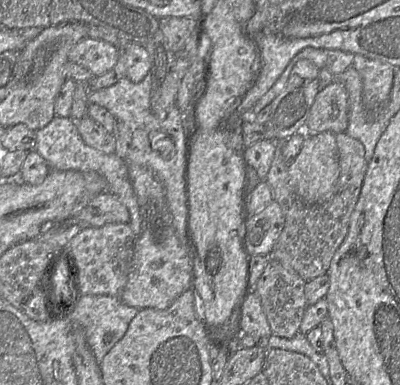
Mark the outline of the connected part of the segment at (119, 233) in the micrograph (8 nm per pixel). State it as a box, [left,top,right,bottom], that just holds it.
[61,223,136,296]

